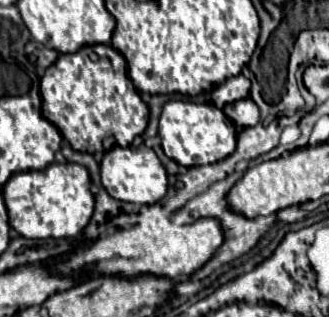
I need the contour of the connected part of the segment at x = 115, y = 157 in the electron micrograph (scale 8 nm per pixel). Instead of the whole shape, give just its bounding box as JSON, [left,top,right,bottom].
[101,145,167,205]

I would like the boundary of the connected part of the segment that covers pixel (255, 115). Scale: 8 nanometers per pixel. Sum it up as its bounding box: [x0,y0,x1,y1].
[223,97,259,129]

